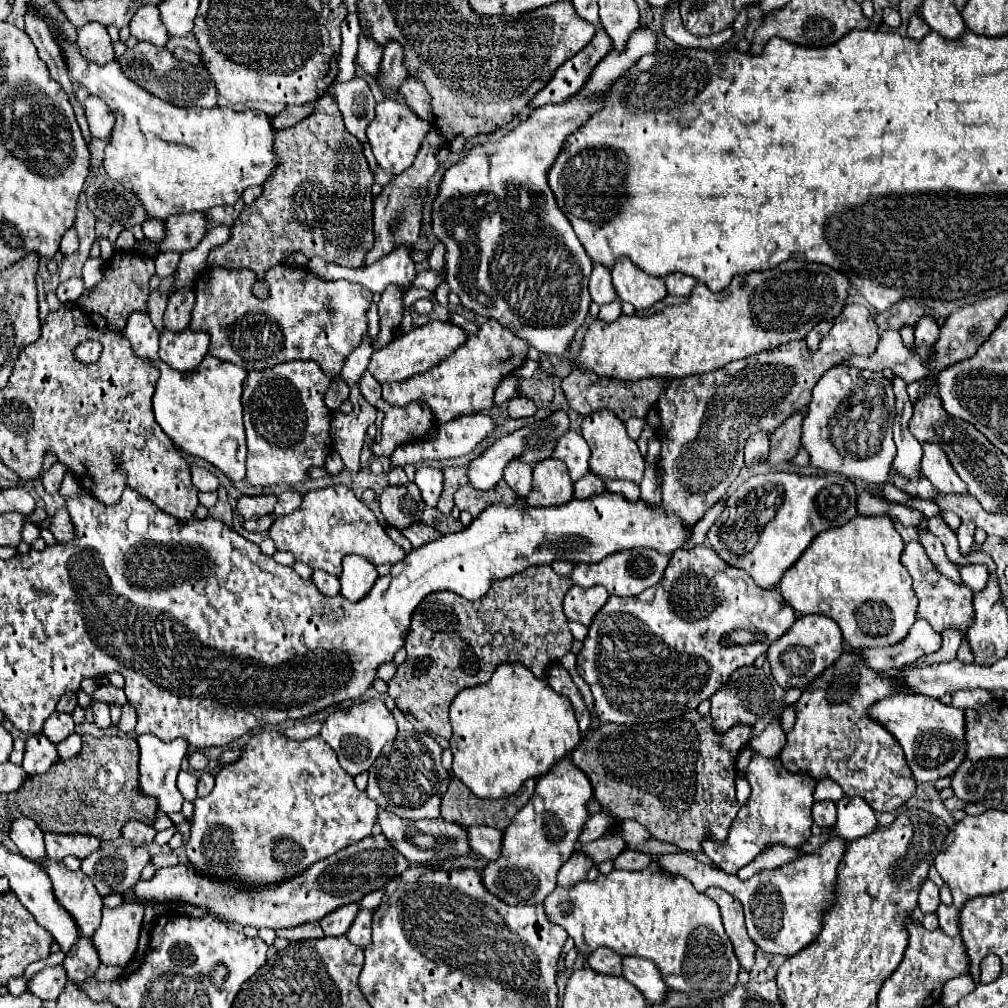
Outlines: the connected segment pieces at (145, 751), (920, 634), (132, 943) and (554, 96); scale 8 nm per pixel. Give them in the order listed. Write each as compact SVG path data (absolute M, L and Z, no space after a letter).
M154 735L136 737L140 747L140 789L144 795L152 795L158 799L158 809L164 813L180 813L184 797L176 787L176 777L180 773L180 765L188 753L188 741L174 739L172 743L164 743Z
M916 619L916 627L912 633L906 635L904 641L892 647L880 647L880 649L864 649L862 659L870 669L876 671L888 671L898 669L904 665L914 663L918 657L937 652L942 645L942 636L931 625L920 623L922 619Z
M122 903L116 909L102 909L102 925L92 935L104 965L128 965L138 947L144 905Z
M598 25L594 39L570 61L566 61L562 67L556 69L552 81L532 99L532 105L542 107L546 103L562 103L572 95L576 95L588 81L592 69L610 49L612 49L610 37L606 37L604 29Z

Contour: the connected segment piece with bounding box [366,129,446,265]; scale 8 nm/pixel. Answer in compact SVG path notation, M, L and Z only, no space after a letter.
M432 129L412 167L408 167L404 173L396 175L388 185L382 187L382 193L374 197L374 249L366 255L366 265L372 265L376 259L382 257L382 253L390 253L398 249L402 243L414 245L420 239L420 229L422 229L422 205L428 197L428 181L436 173L436 161L434 161L434 149L438 145L444 145L446 141L438 135L436 129Z

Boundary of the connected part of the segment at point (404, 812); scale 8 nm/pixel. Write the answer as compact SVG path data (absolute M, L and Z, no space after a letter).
M398 731L396 739L382 749L368 771L368 797L376 801L384 811L396 813L404 819L438 819L440 801L450 783L450 775L442 767L440 757L442 747L436 739L418 731Z

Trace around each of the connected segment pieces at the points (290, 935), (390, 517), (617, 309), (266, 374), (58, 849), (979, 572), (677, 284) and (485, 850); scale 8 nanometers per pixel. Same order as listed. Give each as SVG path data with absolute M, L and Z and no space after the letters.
M306 923L306 925L298 925L294 929L280 929L280 931L276 931L276 935L284 937L288 941L302 941L302 939L324 937L324 931L322 931L320 923Z
M414 483L392 487L388 485L380 495L380 509L384 519L396 527L406 529L416 521L416 515L422 513L424 501L420 489Z
M616 299L616 301L606 303L606 305L600 307L600 315L598 315L598 319L612 323L612 321L616 321L620 315L622 315L622 307L620 307L620 301Z
M288 361L274 365L272 369L248 373L242 393L248 483L294 487L308 479L310 467L324 465L326 455L332 451L332 411L324 403L332 379L334 377L324 373L314 361Z
M44 833L46 855L54 861L62 861L66 855L86 859L100 847L100 841L90 835L64 835L64 833Z
M960 565L960 573L962 573L962 581L970 585L970 589L974 589L974 595L986 589L988 571L984 565Z
M680 273L668 275L664 281L666 281L668 295L678 295L678 297L690 295L692 289L694 289L694 285L696 285L696 279L688 277L688 275L680 275Z
M468 827L470 847L480 857L486 857L488 861L494 861L502 853L502 833L498 829L490 827Z

